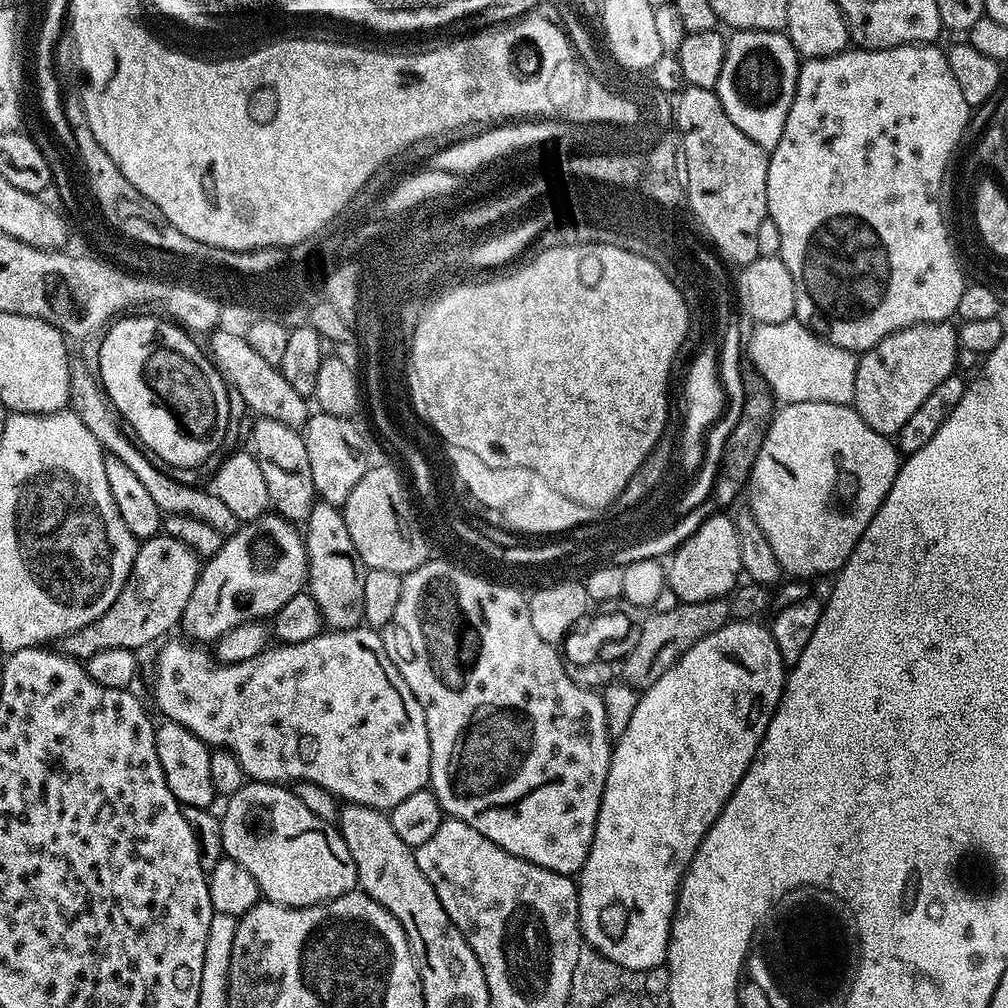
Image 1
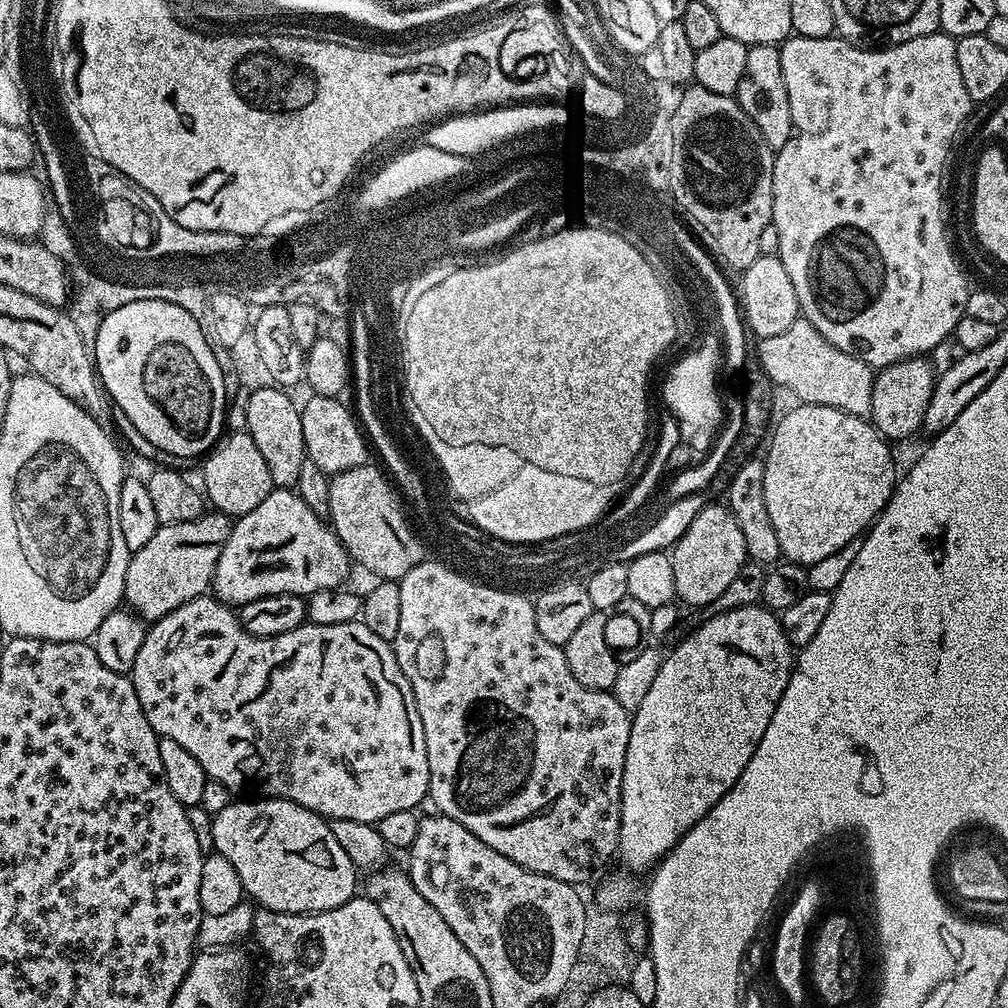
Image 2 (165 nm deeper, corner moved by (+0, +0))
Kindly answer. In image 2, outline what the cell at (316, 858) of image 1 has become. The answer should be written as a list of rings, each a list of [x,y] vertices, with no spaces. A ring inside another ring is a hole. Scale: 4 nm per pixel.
[[[252,799],[256,800],[244,800],[241,804],[231,802],[221,813],[212,817],[212,847],[227,858],[230,866],[234,866],[249,901],[270,912],[307,914],[334,910],[357,895],[357,868],[338,844],[338,839],[334,838],[331,823],[325,817],[289,800]]]

